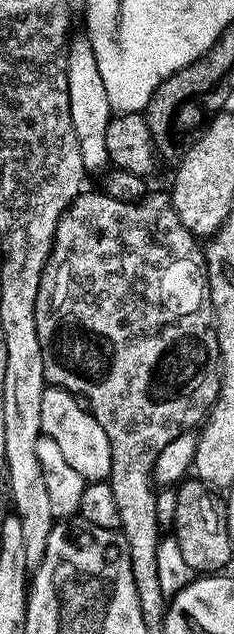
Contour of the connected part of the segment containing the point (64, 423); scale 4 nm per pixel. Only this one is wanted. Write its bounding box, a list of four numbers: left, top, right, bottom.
[41,387,113,482]

